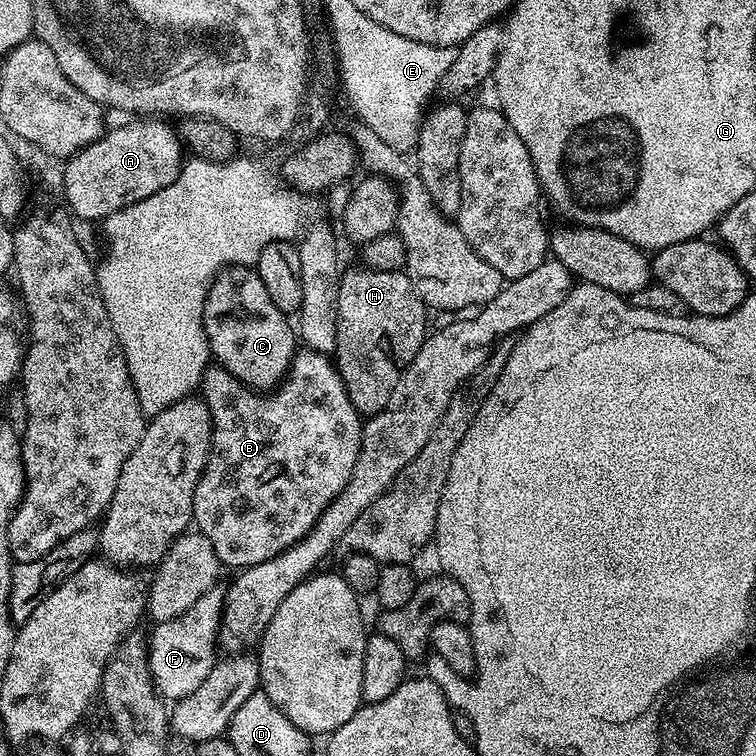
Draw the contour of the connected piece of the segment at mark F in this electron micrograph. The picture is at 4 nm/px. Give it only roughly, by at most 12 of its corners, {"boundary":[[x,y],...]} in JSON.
{"boundary":[[211,588],[149,634],[163,699],[198,690],[216,663],[224,593]]}

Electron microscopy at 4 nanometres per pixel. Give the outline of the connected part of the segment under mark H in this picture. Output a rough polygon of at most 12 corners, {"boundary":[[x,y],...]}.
{"boundary":[[345,267],[334,363],[382,411],[429,328],[407,272]]}

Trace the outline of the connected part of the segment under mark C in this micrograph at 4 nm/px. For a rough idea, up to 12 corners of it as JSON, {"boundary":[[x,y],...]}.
{"boundary":[[252,266],[221,268],[204,303],[215,363],[272,390],[298,351]]}

